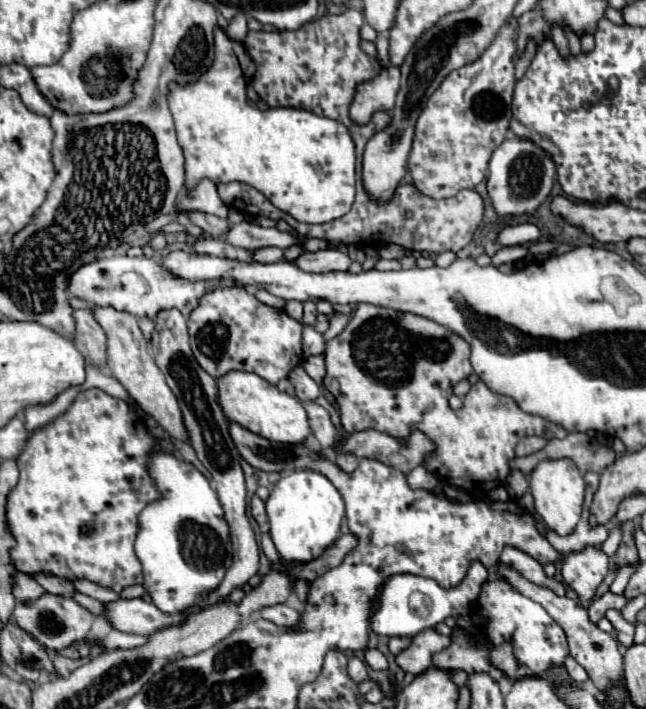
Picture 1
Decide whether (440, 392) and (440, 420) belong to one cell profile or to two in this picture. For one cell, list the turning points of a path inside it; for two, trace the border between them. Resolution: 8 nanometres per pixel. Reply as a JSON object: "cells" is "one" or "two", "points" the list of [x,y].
{"cells":"one","points":[[442,406]]}

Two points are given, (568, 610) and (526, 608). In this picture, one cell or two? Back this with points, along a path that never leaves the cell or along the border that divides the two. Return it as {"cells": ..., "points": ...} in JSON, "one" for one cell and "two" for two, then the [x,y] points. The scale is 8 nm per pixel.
{"cells":"two","points":[[504,582],[511,585],[512,589],[518,590],[521,594],[528,596],[531,600],[543,606],[551,615],[551,618],[565,632],[570,654]]}

